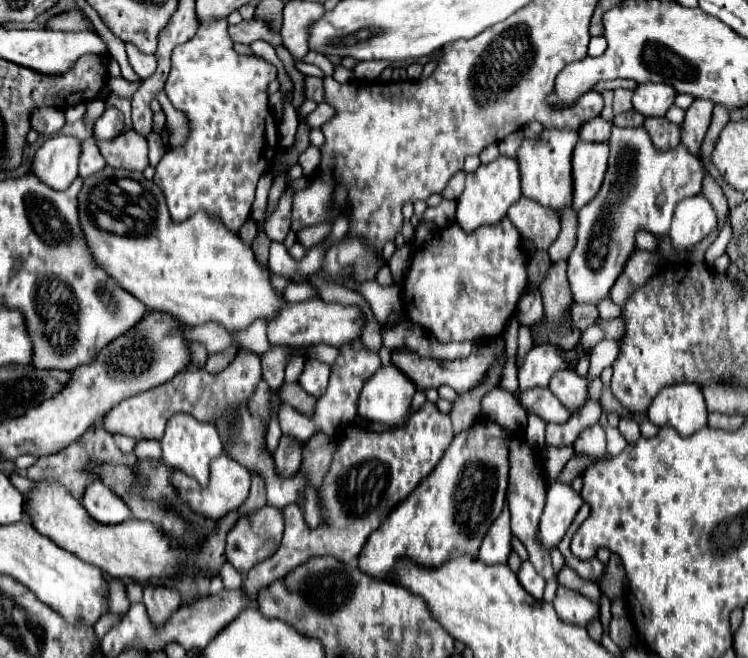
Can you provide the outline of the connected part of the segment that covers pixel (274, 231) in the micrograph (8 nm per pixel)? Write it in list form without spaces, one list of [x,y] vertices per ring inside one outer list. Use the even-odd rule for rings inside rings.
[[[283,193],[279,199],[279,205],[275,207],[273,215],[265,221],[265,233],[271,241],[283,241],[285,235],[289,233],[291,225],[291,195],[293,193]]]

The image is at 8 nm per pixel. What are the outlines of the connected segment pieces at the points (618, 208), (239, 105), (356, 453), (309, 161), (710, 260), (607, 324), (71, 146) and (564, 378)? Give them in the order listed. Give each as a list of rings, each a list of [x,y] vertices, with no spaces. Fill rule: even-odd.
[[[613,127],[609,145],[611,157],[605,183],[597,197],[579,211],[577,245],[567,259],[569,283],[577,303],[597,305],[605,299],[635,249],[635,231],[647,229],[653,235],[667,233],[675,205],[689,195],[701,193],[703,165],[683,145],[659,153],[643,127]]]
[[[226,19],[201,25],[197,35],[189,43],[183,43],[173,51],[171,73],[165,83],[165,93],[173,107],[181,109],[187,115],[191,129],[195,131],[183,147],[171,149],[163,155],[153,181],[161,187],[173,221],[185,221],[199,209],[205,209],[217,215],[233,233],[239,233],[239,229],[251,215],[255,185],[263,173],[271,170],[279,150],[277,123],[275,117],[269,115],[267,97],[267,85],[277,77],[277,69],[261,57],[247,57],[235,53],[228,26]]]
[[[427,401],[419,411],[415,411],[409,423],[401,429],[391,431],[367,431],[357,425],[345,427],[337,437],[337,447],[333,453],[331,467],[317,491],[321,503],[323,525],[311,529],[305,523],[303,509],[297,505],[283,507],[285,533],[283,543],[277,553],[249,571],[243,585],[249,591],[259,591],[261,587],[285,577],[295,567],[303,565],[313,557],[335,557],[337,561],[351,561],[361,553],[363,543],[379,527],[379,523],[389,515],[389,511],[409,497],[409,493],[435,469],[443,453],[453,441],[453,429],[449,415],[441,413],[435,403]]]
[[[307,147],[307,151],[303,151],[299,155],[299,165],[303,167],[303,175],[305,177],[311,177],[317,169],[317,163],[319,163],[319,157],[321,157],[321,151],[317,147]]]
[[[728,212],[723,229],[705,252],[704,261],[711,267],[711,269],[714,269],[715,259],[725,253],[726,247],[732,237],[731,231],[731,223]]]
[[[597,319],[595,323],[605,331],[607,339],[615,339],[617,341],[623,335],[623,319],[609,319],[609,321]]]
[[[53,135],[35,153],[33,173],[53,189],[67,189],[77,177],[81,141],[73,135]]]
[[[573,369],[557,371],[549,383],[549,389],[559,397],[559,401],[569,409],[577,411],[587,403],[587,379],[577,375]]]

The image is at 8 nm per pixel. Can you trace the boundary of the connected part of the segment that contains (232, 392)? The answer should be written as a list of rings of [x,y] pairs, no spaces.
[[[247,353],[241,355],[241,359],[235,359],[233,365],[227,365],[227,369],[209,375],[205,371],[191,371],[191,373],[177,373],[171,381],[165,385],[159,385],[155,389],[149,389],[145,393],[133,395],[125,401],[121,401],[117,407],[113,407],[105,415],[103,427],[109,433],[123,433],[133,439],[161,439],[165,431],[165,423],[173,413],[189,413],[199,421],[213,423],[223,437],[231,435],[231,423],[227,423],[227,411],[231,407],[241,407],[247,403],[247,399],[255,393],[259,381],[263,379],[261,363],[257,355]]]

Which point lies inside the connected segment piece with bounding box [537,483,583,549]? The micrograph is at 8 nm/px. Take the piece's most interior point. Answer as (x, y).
(563, 503)

